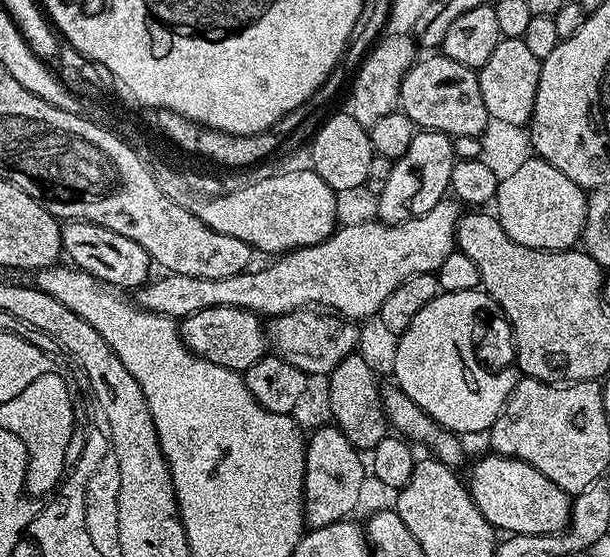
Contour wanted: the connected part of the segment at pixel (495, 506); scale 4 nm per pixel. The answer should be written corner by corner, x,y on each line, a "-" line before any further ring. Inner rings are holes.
494,453
488,457
474,464
467,487
479,512
494,528
509,534
560,534
568,526
571,498
563,488
517,458

